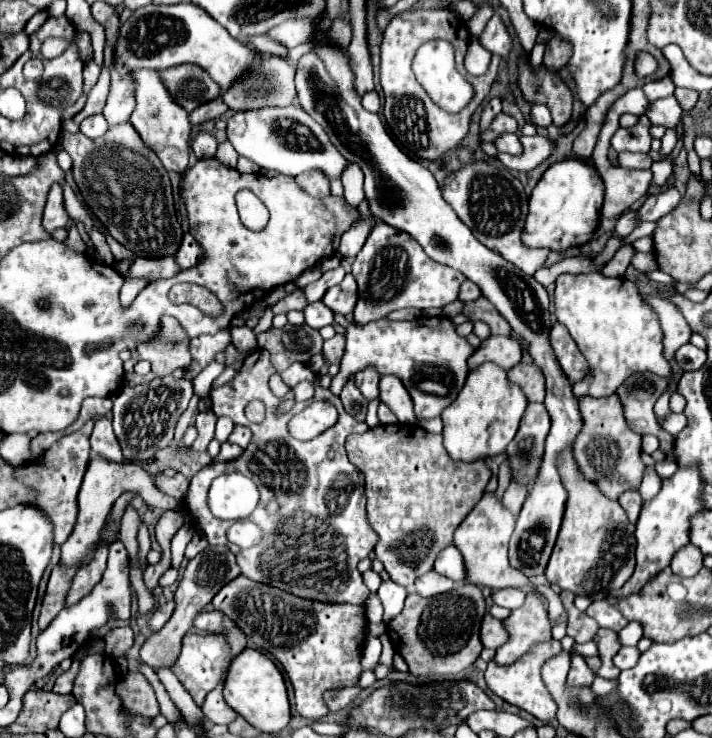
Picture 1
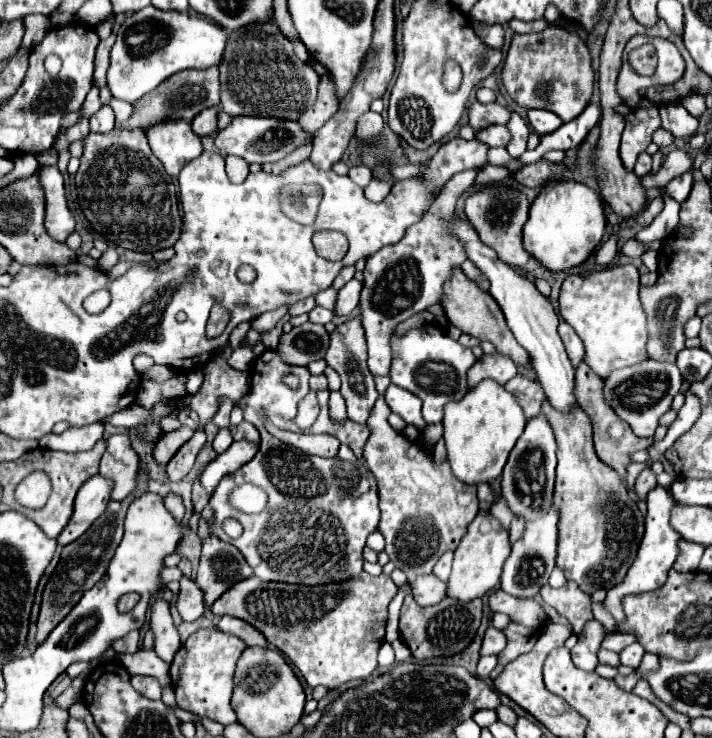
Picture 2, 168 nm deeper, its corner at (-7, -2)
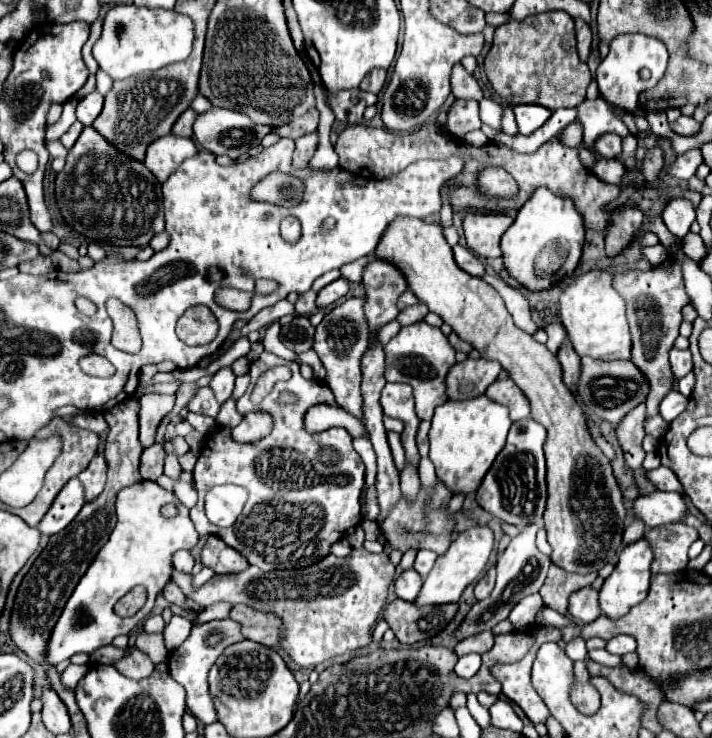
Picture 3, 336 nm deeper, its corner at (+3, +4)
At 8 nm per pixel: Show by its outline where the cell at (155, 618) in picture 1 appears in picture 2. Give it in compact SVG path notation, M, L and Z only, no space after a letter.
M182 578L180 580L180 596L176 600L178 612L182 616L182 620L198 620L204 614L204 592L200 592L200 588L196 588L196 582Z

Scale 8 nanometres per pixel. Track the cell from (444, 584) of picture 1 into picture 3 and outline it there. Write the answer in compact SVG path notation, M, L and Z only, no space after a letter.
M410 568L410 570L404 570L398 580L396 580L396 586L394 586L394 592L398 598L402 600L408 600L408 602L414 602L416 596L420 594L420 588L422 588L422 578L420 574Z

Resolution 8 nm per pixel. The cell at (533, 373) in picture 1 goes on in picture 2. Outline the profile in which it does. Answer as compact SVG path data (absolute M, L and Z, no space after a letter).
M514 376L504 384L504 388L508 388L508 392L516 396L526 418L534 418L540 414L540 408L544 402L544 390L536 380L526 376Z

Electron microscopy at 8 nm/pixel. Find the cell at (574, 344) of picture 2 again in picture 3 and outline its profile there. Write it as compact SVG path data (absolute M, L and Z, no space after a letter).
M560 322L548 324L548 326L544 326L544 330L546 330L546 334L548 334L546 346L548 346L548 350L550 350L552 354L556 354L556 352L560 350L564 338L566 338L566 330L564 330L564 326L562 326Z

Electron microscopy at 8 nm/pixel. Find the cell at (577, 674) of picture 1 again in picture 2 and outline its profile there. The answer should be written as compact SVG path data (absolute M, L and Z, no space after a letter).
M590 620L584 626L584 630L578 634L576 646L572 648L572 658L578 668L588 670L588 672L596 668L598 664L596 652L600 650L600 642L604 640L604 636L606 636L606 630L598 620Z

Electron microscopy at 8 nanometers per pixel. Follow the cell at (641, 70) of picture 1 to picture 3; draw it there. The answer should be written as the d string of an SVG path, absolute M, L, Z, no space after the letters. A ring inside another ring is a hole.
M640 32L616 36L610 42L608 55L596 70L596 82L598 82L600 94L606 102L614 106L620 106L624 110L634 110L638 106L638 94L650 86L656 86L656 82L666 72L666 64L668 64L668 50L658 38ZM642 68L648 68L652 72L650 80L640 80L638 72Z

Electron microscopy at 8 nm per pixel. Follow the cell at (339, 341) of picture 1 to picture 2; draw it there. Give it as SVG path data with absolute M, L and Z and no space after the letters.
M354 316L350 320L346 320L344 324L336 326L336 330L330 334L330 348L324 356L324 360L328 366L332 366L340 374L340 378L342 378L340 394L346 400L348 418L358 424L366 424L370 410L378 398L378 390L374 386L374 376L368 372L366 358L368 358L366 336L364 336L364 326L360 326L360 316Z

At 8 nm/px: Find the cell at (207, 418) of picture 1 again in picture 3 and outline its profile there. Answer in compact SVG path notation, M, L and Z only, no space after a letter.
M230 366L220 368L220 370L212 376L210 388L212 388L212 392L214 392L218 404L224 404L224 402L230 398L232 390L234 390L234 378L236 378L236 376L234 376L234 372L232 372Z

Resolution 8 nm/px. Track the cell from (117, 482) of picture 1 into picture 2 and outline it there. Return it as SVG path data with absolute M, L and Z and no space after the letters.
M100 474L84 482L74 500L72 520L68 522L68 528L64 528L64 532L60 532L60 536L56 538L58 544L70 544L76 538L80 538L92 526L96 516L100 516L100 512L106 510L106 504L110 502L110 492L112 482Z

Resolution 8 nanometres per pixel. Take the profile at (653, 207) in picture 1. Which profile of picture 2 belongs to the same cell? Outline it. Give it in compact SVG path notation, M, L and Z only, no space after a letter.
M684 172L682 176L676 176L672 182L666 184L666 192L668 192L672 198L676 198L678 202L682 202L682 200L690 194L692 184L694 184L692 172Z

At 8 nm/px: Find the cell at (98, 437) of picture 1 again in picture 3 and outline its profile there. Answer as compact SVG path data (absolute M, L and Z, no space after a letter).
M96 454L96 456L92 458L92 462L88 464L88 468L86 468L82 474L78 474L78 478L80 478L82 484L84 484L86 500L88 500L88 502L94 500L94 498L102 492L102 488L104 488L104 484L106 484L106 472L108 472L108 464L106 464L104 454Z

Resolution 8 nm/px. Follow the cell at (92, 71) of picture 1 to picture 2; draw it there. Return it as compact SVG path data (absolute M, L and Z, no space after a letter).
M92 86L92 90L88 92L88 96L86 96L86 100L80 108L80 118L90 118L92 112L96 112L100 106L102 106L102 102L100 102L100 96L98 96L98 88Z

